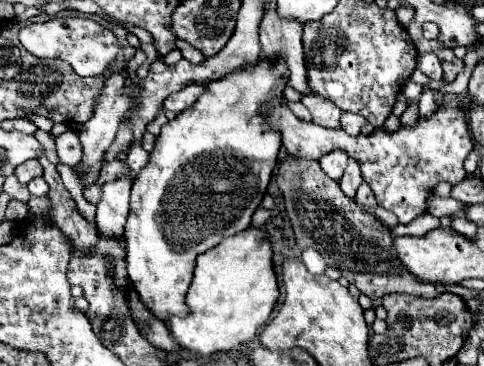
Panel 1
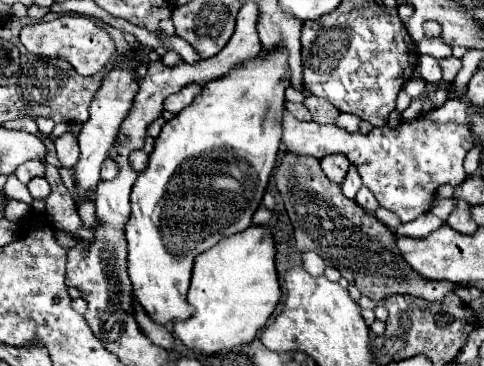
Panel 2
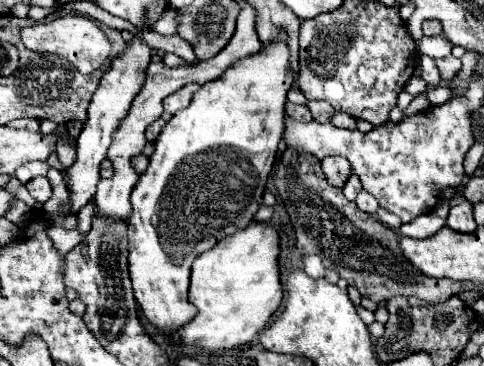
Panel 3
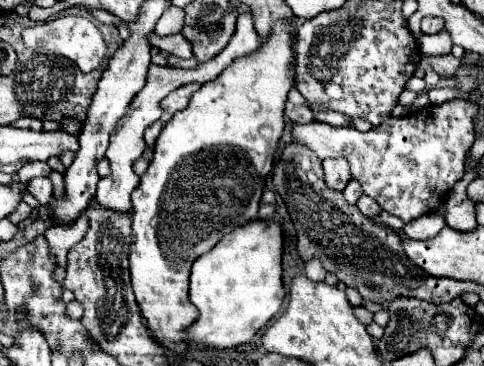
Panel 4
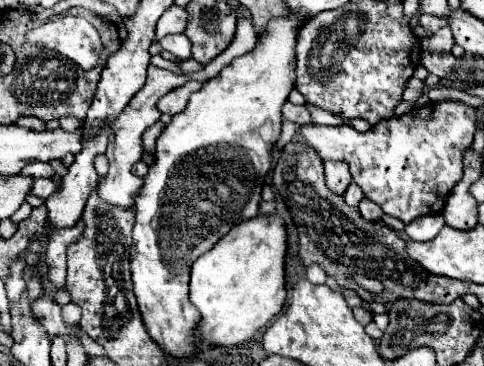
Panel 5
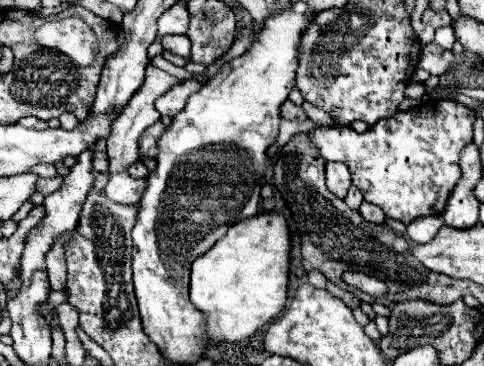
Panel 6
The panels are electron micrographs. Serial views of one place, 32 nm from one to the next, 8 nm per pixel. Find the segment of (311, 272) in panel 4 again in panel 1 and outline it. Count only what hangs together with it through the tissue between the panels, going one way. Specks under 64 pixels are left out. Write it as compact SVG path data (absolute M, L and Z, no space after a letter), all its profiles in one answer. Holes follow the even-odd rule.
M304 250L302 252L302 260L304 260L304 266L308 268L308 272L324 274L326 264L324 264L324 258L316 250Z

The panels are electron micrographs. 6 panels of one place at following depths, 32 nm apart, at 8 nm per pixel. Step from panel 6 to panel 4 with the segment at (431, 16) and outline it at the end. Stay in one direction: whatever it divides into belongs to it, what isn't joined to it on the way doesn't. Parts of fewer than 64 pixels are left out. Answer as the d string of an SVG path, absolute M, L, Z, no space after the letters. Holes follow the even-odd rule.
M426 16L424 20L422 20L422 32L424 34L436 34L436 32L440 32L444 28L444 20L440 20L440 18L430 18L430 16Z

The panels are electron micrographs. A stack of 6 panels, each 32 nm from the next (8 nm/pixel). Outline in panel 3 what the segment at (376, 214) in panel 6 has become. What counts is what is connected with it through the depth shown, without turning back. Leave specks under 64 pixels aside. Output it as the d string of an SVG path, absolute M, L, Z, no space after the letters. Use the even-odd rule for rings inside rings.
M360 192L360 196L356 198L356 204L362 212L366 214L374 214L378 210L378 204L376 204L376 198L374 196L368 196L368 192Z

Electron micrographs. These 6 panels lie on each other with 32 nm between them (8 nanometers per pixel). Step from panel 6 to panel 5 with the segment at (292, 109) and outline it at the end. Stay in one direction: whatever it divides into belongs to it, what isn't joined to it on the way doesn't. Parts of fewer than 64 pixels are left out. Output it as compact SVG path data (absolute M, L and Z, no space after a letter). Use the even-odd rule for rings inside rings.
M286 102L282 106L282 116L286 120L292 120L292 122L298 122L298 124L308 124L310 122L310 112L304 108L304 106L294 106L292 102Z

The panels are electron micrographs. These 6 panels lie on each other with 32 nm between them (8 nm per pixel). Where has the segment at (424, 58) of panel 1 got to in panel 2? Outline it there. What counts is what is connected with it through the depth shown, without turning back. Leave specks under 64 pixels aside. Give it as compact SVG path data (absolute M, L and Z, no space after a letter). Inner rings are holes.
M420 56L420 76L430 84L438 84L442 80L442 72L438 60L432 56Z

